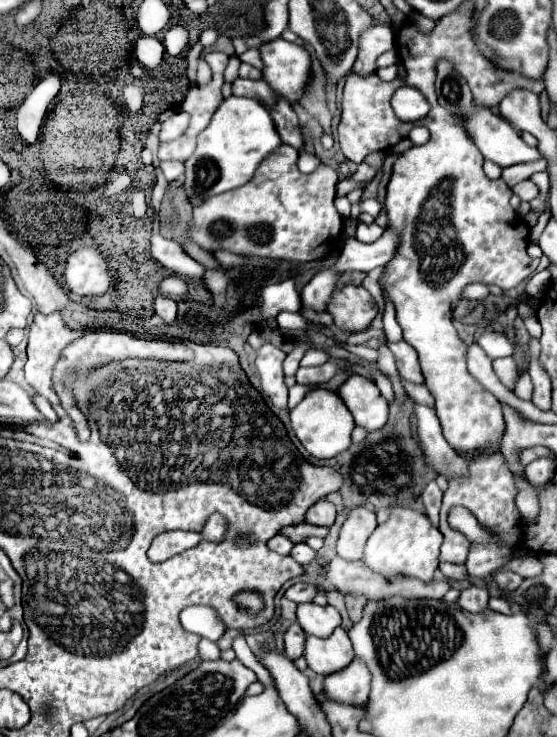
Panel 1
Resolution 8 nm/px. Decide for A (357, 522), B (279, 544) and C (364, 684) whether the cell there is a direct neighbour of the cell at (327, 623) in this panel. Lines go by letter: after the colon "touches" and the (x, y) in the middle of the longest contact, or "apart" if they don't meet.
A: apart
B: apart
C: apart

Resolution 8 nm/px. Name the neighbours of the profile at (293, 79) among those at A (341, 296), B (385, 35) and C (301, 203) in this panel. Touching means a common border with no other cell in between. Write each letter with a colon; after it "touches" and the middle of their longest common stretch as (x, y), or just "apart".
A: apart
B: apart
C: apart

